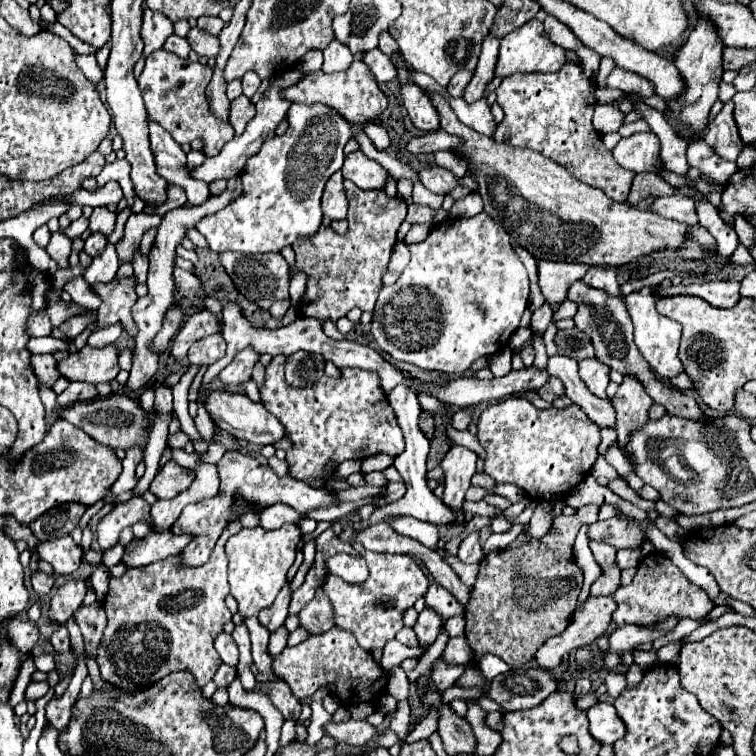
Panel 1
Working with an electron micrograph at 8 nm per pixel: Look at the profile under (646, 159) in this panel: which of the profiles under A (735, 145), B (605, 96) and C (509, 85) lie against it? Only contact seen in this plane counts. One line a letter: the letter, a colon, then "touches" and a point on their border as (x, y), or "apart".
A: apart
B: apart
C: touches (621, 165)

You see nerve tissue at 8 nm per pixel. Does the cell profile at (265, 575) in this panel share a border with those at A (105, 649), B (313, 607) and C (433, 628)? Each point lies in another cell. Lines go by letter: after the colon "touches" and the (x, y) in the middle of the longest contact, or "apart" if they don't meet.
A: touches (227, 559)
B: apart
C: apart

